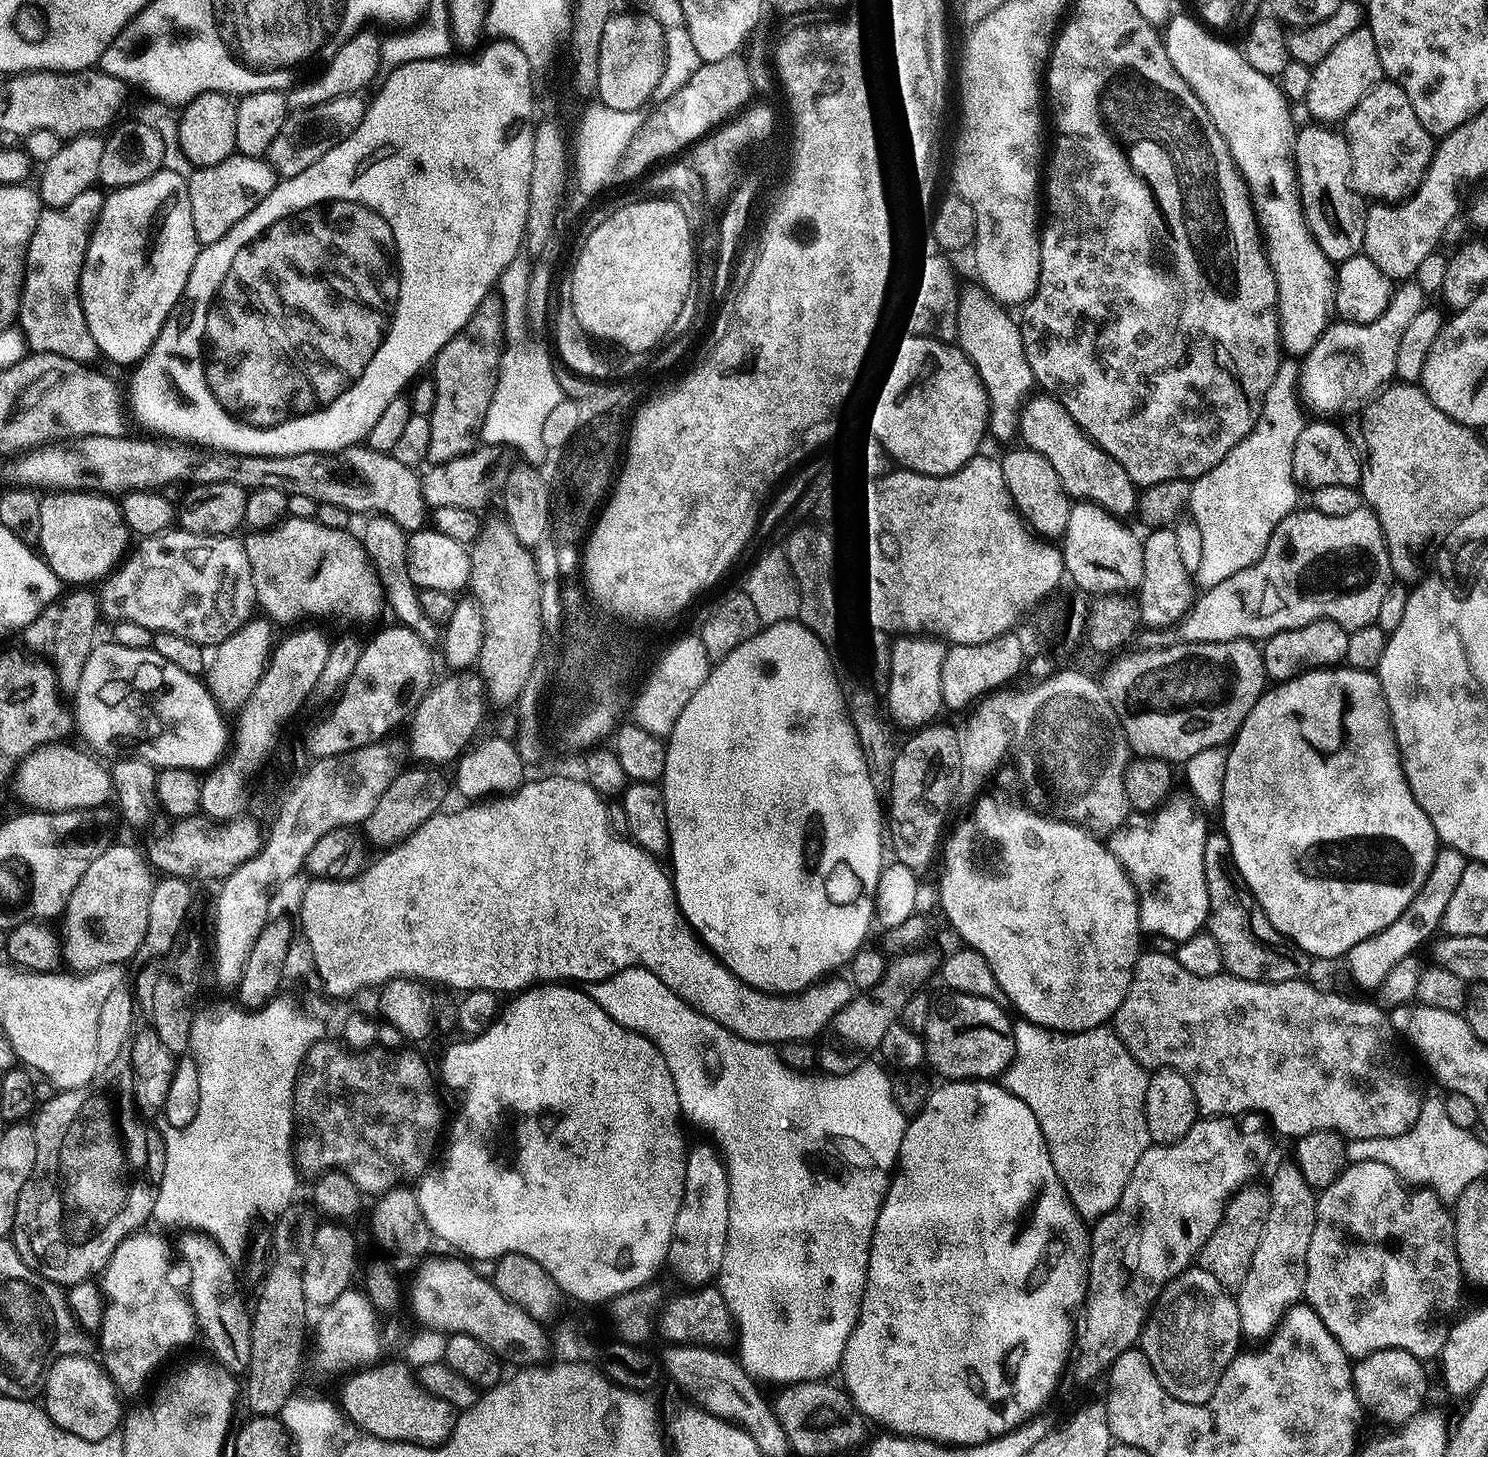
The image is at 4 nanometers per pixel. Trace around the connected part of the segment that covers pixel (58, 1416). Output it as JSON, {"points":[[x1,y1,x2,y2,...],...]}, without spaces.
{"points":[[88,1354,59,1356,50,1366,42,1385,42,1392,45,1392,42,1407,48,1417,62,1430,78,1434,78,1438,83,1440,101,1440,111,1436,122,1424,121,1393,103,1363,92,1358]]}

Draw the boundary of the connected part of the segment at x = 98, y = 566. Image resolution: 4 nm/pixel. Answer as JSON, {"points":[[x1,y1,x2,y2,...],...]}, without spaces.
{"points":[[57,492,40,501,41,525,38,548,61,583,88,586,105,579,123,559,130,543,130,533,119,503,97,493]]}

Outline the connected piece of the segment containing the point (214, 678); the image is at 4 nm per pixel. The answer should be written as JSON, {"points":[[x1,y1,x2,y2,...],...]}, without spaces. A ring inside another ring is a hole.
{"points":[[253,618,246,621,237,632,230,634,230,638,215,645,213,652,216,653,213,656,211,653,206,664,206,685,221,713,239,713,246,698,250,698,252,685,260,680,266,667,266,657,274,647,272,631,273,625,267,619]]}

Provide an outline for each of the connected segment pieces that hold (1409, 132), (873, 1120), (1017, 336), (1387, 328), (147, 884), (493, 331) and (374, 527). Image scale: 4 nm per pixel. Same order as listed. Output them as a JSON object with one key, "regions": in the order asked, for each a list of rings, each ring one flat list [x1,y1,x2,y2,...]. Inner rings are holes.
{"regions":[[[1391,82,1375,84,1342,124,1352,151,1352,187,1372,202,1403,202,1418,190,1432,165,1434,138,1418,122,1406,90]],[[627,968,627,969,626,969,626,970,622,970,622,971,621,971,621,972,619,972,619,973,618,973,618,974,614,974,614,975,613,975,613,976,611,976,611,977,610,977,610,978,606,978,606,979,605,979,605,980,597,980,597,981,595,981,595,983,593,983,593,984,592,984,592,985,591,985,591,988,590,988,590,995,591,995,591,998,592,998,592,1000,593,1000,593,1001,594,1001,594,1002,598,1002,598,1006,602,1006,602,1010,606,1010,606,1014,610,1014,610,1018,614,1018,614,1022,618,1022,618,1023,619,1023,619,1024,621,1024,621,1026,623,1026,623,1027,624,1027,624,1028,629,1028,629,1030,630,1030,630,1031,632,1031,632,1032,637,1032,637,1033,638,1033,638,1034,642,1034,642,1035,643,1035,643,1036,645,1036,645,1038,647,1038,647,1039,648,1039,648,1040,649,1040,649,1041,650,1041,650,1042,654,1042,654,1046,658,1046,658,1050,659,1050,659,1051,660,1051,660,1053,661,1053,661,1054,662,1054,662,1058,666,1058,666,1066,670,1066,670,1074,671,1074,671,1075,672,1075,672,1077,673,1077,673,1078,674,1078,674,1090,678,1090,678,1102,679,1102,679,1103,680,1103,680,1114,681,1114,681,1117,683,1117,683,1119,684,1119,684,1120,685,1120,685,1121,687,1121,687,1123,688,1123,688,1120,689,1120,689,1122,690,1122,690,1123,692,1123,692,1124,697,1124,697,1126,698,1126,698,1127,700,1127,700,1128,701,1128,701,1130,702,1130,702,1131,704,1131,704,1132,709,1132,709,1134,710,1134,710,1135,712,1135,712,1138,710,1138,710,1140,711,1140,711,1143,712,1143,712,1144,713,1144,713,1145,715,1145,715,1147,716,1147,716,1148,717,1148,717,1149,718,1149,718,1152,719,1152,719,1154,720,1154,720,1156,721,1156,721,1157,722,1157,722,1161,723,1161,723,1164,724,1164,724,1169,725,1169,725,1171,727,1171,727,1172,728,1172,728,1189,729,1189,729,1190,730,1190,730,1230,729,1230,729,1231,728,1231,728,1237,727,1237,727,1238,726,1238,726,1254,722,1254,722,1266,721,1266,721,1267,720,1267,720,1274,719,1274,719,1277,718,1277,718,1287,719,1287,719,1290,720,1290,720,1293,721,1293,721,1294,722,1294,722,1298,726,1298,726,1306,727,1306,727,1307,728,1307,728,1309,729,1309,729,1310,730,1310,730,1314,731,1314,731,1315,732,1315,732,1318,733,1318,733,1321,734,1321,734,1328,735,1328,735,1331,736,1331,736,1332,737,1332,737,1333,738,1333,738,1344,739,1344,739,1340,740,1340,740,1352,739,1352,739,1351,738,1351,738,1359,739,1359,739,1361,740,1361,740,1364,741,1364,741,1366,743,1366,743,1367,744,1367,744,1369,745,1369,745,1370,747,1370,747,1372,748,1372,748,1374,749,1374,749,1376,751,1376,751,1377,752,1377,752,1379,753,1379,753,1380,755,1380,755,1381,757,1381,757,1382,763,1382,763,1383,764,1383,764,1384,765,1384,765,1385,767,1385,767,1384,766,1384,766,1383,768,1383,768,1384,776,1384,776,1385,775,1385,775,1386,787,1386,787,1385,789,1385,789,1384,801,1384,801,1383,802,1383,802,1382,806,1382,806,1381,807,1381,807,1380,822,1380,822,1379,825,1379,825,1378,828,1378,828,1377,831,1377,831,1375,830,1375,830,1374,831,1374,831,1372,833,1372,833,1373,835,1373,835,1372,836,1372,836,1371,837,1371,837,1369,839,1369,839,1366,840,1366,840,1359,841,1359,841,1358,842,1358,842,1354,843,1354,843,1353,844,1353,844,1351,845,1351,845,1350,846,1350,846,1342,847,1342,847,1340,848,1340,848,1339,849,1339,849,1338,850,1338,850,1334,851,1334,851,1333,852,1333,852,1331,853,1331,853,1330,854,1330,854,1326,855,1326,855,1325,856,1325,856,1323,857,1323,857,1322,858,1322,858,1314,859,1314,859,1313,860,1313,860,1307,861,1307,861,1306,862,1306,862,1298,863,1298,863,1297,864,1297,864,1287,865,1287,865,1286,866,1286,866,1278,867,1278,867,1277,868,1277,868,1251,869,1251,869,1250,870,1250,870,1246,871,1246,871,1245,872,1245,872,1235,873,1235,873,1234,874,1234,874,1226,875,1226,875,1225,876,1225,876,1223,877,1223,877,1222,878,1222,878,1214,879,1214,879,1213,880,1213,880,1207,881,1207,881,1206,882,1206,882,1202,883,1202,883,1201,884,1201,884,1199,885,1199,885,1198,886,1198,886,1194,887,1194,887,1193,888,1193,888,1182,889,1182,889,1179,890,1179,890,1173,891,1173,891,1172,892,1172,892,1171,893,1171,893,1169,895,1169,895,1166,896,1166,896,1162,897,1162,897,1160,899,1160,899,1159,900,1159,900,1147,901,1147,901,1146,902,1146,902,1138,903,1138,903,1137,904,1137,904,1129,905,1129,905,1127,906,1127,906,1117,905,1117,905,1116,904,1116,904,1115,903,1115,903,1114,902,1114,902,1110,898,1110,898,1102,894,1102,894,1094,893,1094,893,1093,892,1093,892,1076,891,1076,891,1075,889,1075,889,1073,887,1073,887,1074,886,1074,886,1073,884,1073,884,1072,883,1072,883,1070,882,1070,882,1069,880,1069,880,1068,879,1068,879,1066,878,1066,878,1065,876,1065,876,1062,869,1062,869,1063,866,1063,866,1064,863,1064,863,1065,862,1065,862,1066,858,1066,858,1070,850,1070,850,1071,849,1071,849,1072,847,1072,847,1073,846,1073,846,1074,838,1074,838,1075,837,1075,837,1076,829,1076,829,1075,827,1075,827,1074,819,1074,819,1075,820,1075,820,1076,812,1076,812,1075,816,1075,816,1074,809,1074,809,1073,808,1073,808,1072,799,1072,799,1071,798,1071,798,1069,796,1069,796,1068,792,1068,792,1067,790,1067,790,1066,789,1066,789,1065,788,1065,788,1064,787,1064,787,1062,785,1062,785,1061,784,1061,784,1059,782,1059,782,1057,780,1057,780,1053,779,1053,779,1051,777,1051,777,1049,776,1049,776,1048,775,1048,775,1047,772,1047,772,1046,769,1046,769,1045,766,1045,766,1044,755,1044,755,1043,754,1043,754,1041,752,1041,752,1040,743,1040,743,1039,742,1039,742,1037,740,1037,740,1036,735,1036,735,1034,733,1034,733,1032,731,1032,731,1031,730,1031,730,1030,726,1030,726,1029,725,1029,725,1028,724,1028,724,1027,723,1027,723,1026,722,1026,722,1025,721,1025,721,1024,719,1024,719,1023,718,1023,718,1022,714,1022,714,1021,713,1021,713,1020,711,1020,711,1019,710,1019,710,1018,706,1018,706,1017,705,1017,705,1016,703,1016,703,1015,702,1015,702,1013,700,1013,700,1012,695,1012,695,1010,694,1010,694,1009,693,1009,693,1008,691,1008,691,1007,690,1007,690,1005,689,1005,689,1004,687,1004,687,1003,686,1003,686,1001,685,1001,685,1000,683,1000,683,999,682,999,682,998,678,998,678,994,674,994,674,990,670,990,670,986,666,986,666,985,665,985,665,984,664,984,664,983,663,983,663,982,662,982,662,978,658,978,658,977,657,977,657,976,655,976,655,974,654,974,654,973,653,973,653,972,651,972,651,971,650,971,650,970,646,970,646,969,645,969,645,968]],[[1004,306,988,308,976,320,976,341,970,347,970,356,976,365,976,371,988,391,990,408,990,432,1000,440,1015,437,1018,421,1026,397,1033,391,1032,364,1028,361,1028,352,1024,349,1024,336]],[[1404,282,1392,293,1390,306,1369,324,1329,323,1320,340,1303,357,1298,368,1298,395,1303,407,1320,418,1340,418,1343,412,1359,413,1393,383,1398,342,1411,320,1426,306,1426,295,1415,282]],[[115,842,101,850,98,858,90,862,86,874,78,878,78,886,74,886,63,913,63,963,82,973,92,972,95,968,112,968,123,960,131,961,146,936,153,883,154,872,143,851]],[[487,294,466,326,457,336,450,338,446,346,430,365,430,379,434,382,434,410,430,422,429,465,445,464,464,456,477,447,480,431,486,418,486,410,496,389,496,377,500,375,500,357,506,347,504,303,499,294]],[[383,514,371,515,367,520,369,521,365,524,362,534,360,533,360,541,379,576,389,611,392,610,399,619,397,621,403,627,409,628,425,638,431,637,430,634,436,630,435,625,422,614,418,589,410,580,407,570,407,533,396,522]]]}

